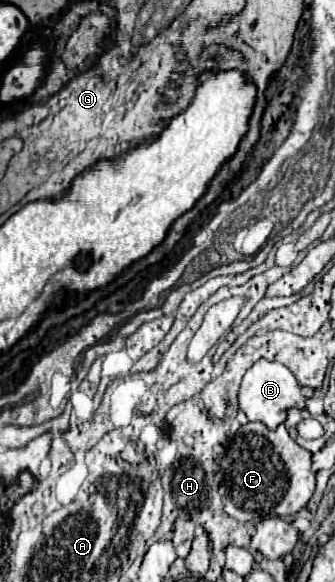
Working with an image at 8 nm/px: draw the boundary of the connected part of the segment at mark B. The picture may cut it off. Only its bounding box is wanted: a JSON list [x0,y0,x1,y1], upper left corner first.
[238,359,304,429]

